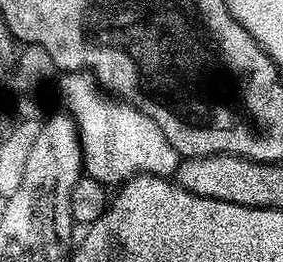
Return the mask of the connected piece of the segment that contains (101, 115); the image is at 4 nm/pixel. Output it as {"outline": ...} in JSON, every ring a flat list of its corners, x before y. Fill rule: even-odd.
{"outline":[[65,72,61,77,61,102,81,135,81,157,86,175,106,184,120,184,137,174,176,175,179,155,163,136,159,124,128,101,106,92,88,72]]}

